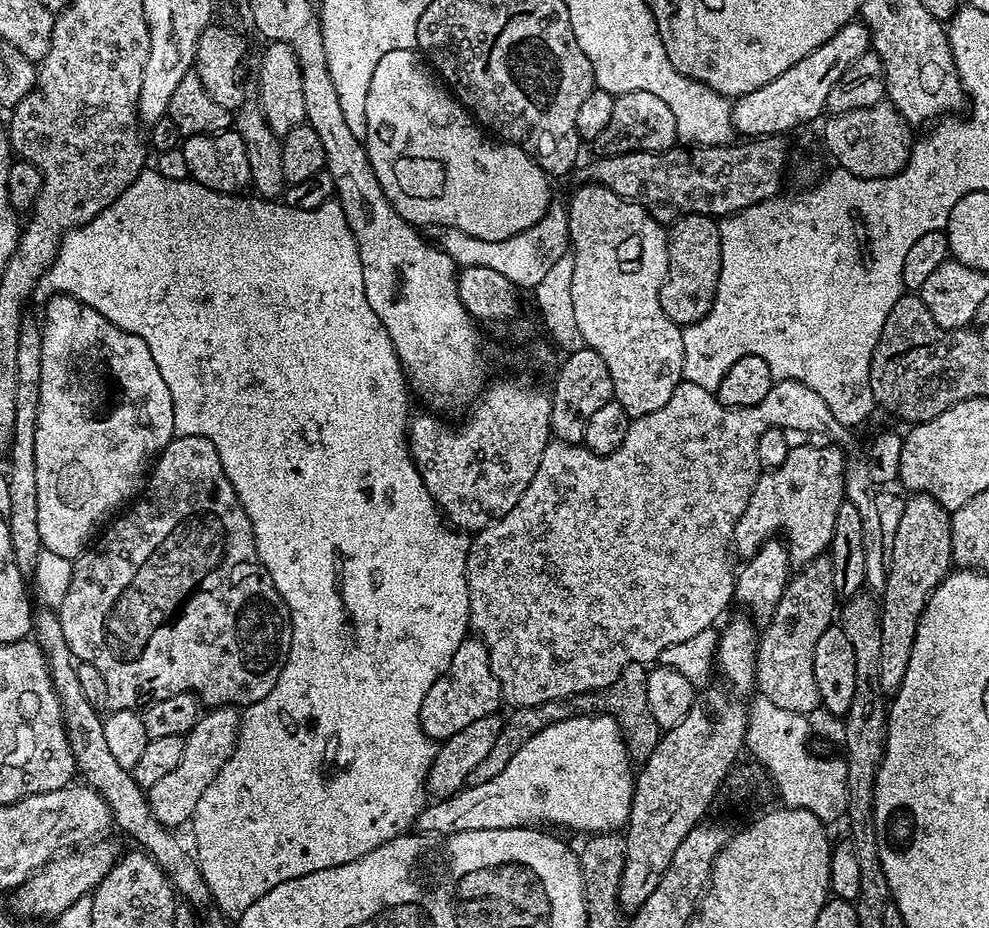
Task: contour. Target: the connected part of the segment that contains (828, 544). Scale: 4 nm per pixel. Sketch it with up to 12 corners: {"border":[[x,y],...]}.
{"border":[[811,442],[761,471],[732,543],[779,534],[793,565],[832,547],[846,456]]}

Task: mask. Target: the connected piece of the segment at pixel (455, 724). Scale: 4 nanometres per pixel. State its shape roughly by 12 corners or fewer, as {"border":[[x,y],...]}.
{"border":[[479,638],[458,646],[422,698],[420,725],[443,742],[501,704]]}

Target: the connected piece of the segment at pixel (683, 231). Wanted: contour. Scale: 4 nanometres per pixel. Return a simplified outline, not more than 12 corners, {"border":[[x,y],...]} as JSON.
{"border":[[681,216],[667,229],[662,310],[675,324],[712,309],[720,225]]}

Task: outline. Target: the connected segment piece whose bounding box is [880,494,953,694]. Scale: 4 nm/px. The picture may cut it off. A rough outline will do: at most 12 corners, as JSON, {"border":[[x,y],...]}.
{"border":[[909,495],[880,604],[884,693],[952,567],[951,515]]}

